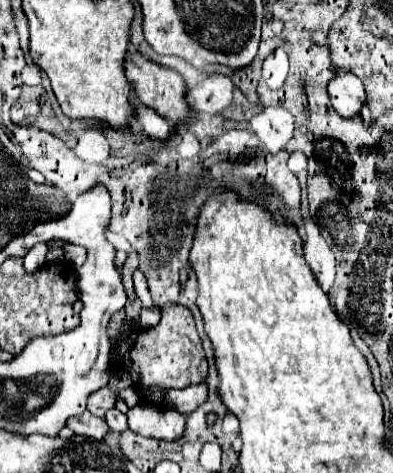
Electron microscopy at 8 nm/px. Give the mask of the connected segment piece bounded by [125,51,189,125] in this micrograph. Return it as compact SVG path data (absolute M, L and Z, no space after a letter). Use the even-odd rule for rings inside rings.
M127 51L127 57L125 57L125 77L131 83L135 95L139 97L139 101L143 105L151 107L153 111L157 111L159 115L163 115L165 119L169 119L173 125L179 125L181 119L189 117L189 107L183 103L185 81L183 81L183 77L177 71L161 67L161 65L145 59L137 51Z

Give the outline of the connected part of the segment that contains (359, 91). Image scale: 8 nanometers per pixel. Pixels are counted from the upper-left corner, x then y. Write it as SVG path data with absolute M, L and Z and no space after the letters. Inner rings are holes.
M335 73L329 81L329 97L335 111L343 117L353 117L361 113L361 103L365 101L365 89L359 77L353 73Z

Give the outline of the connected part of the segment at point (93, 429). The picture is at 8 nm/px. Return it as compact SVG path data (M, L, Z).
M83 411L81 415L75 415L75 417L67 419L67 427L77 435L87 435L87 437L97 439L97 441L101 441L109 431L105 419L95 417L89 411Z

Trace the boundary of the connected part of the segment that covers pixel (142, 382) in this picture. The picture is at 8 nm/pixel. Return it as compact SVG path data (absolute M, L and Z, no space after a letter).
M165 305L161 321L147 331L131 331L127 335L119 335L125 313L115 313L111 319L111 361L113 367L125 369L135 383L135 389L147 389L151 385L159 385L161 389L183 389L189 385L197 385L207 377L207 359L201 347L201 339L195 329L193 315L183 305Z

